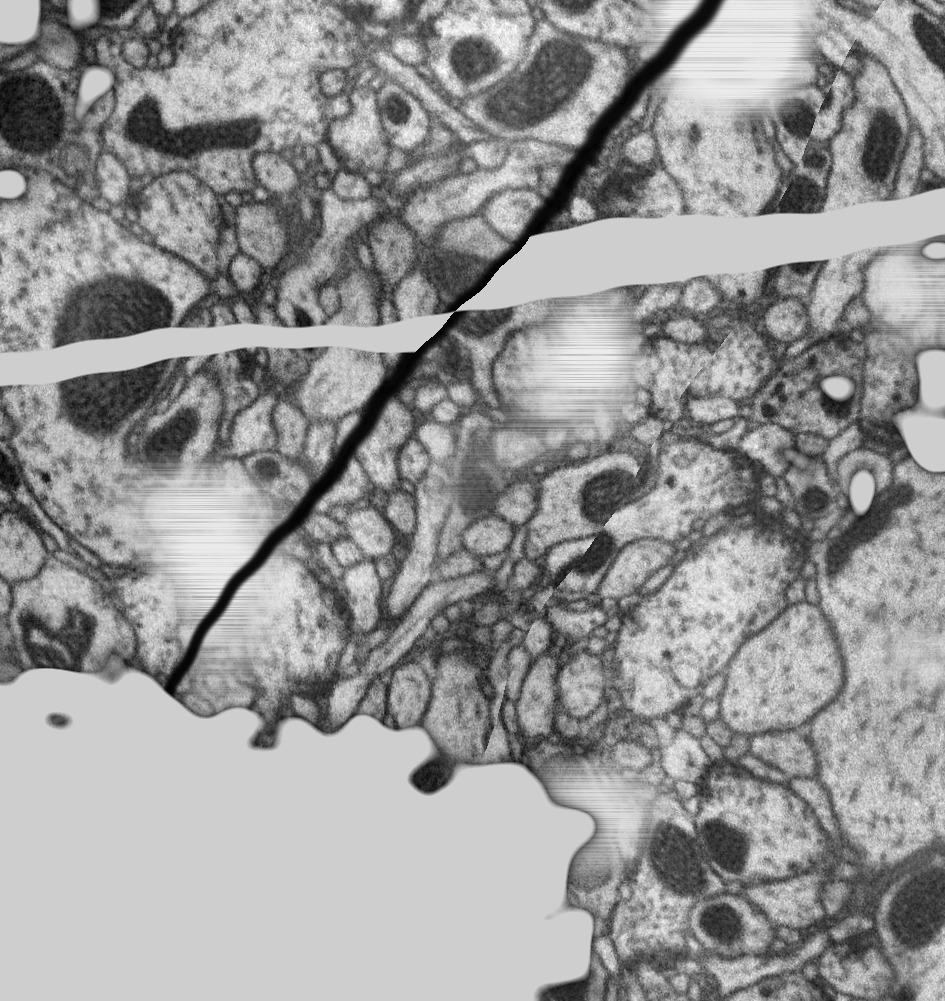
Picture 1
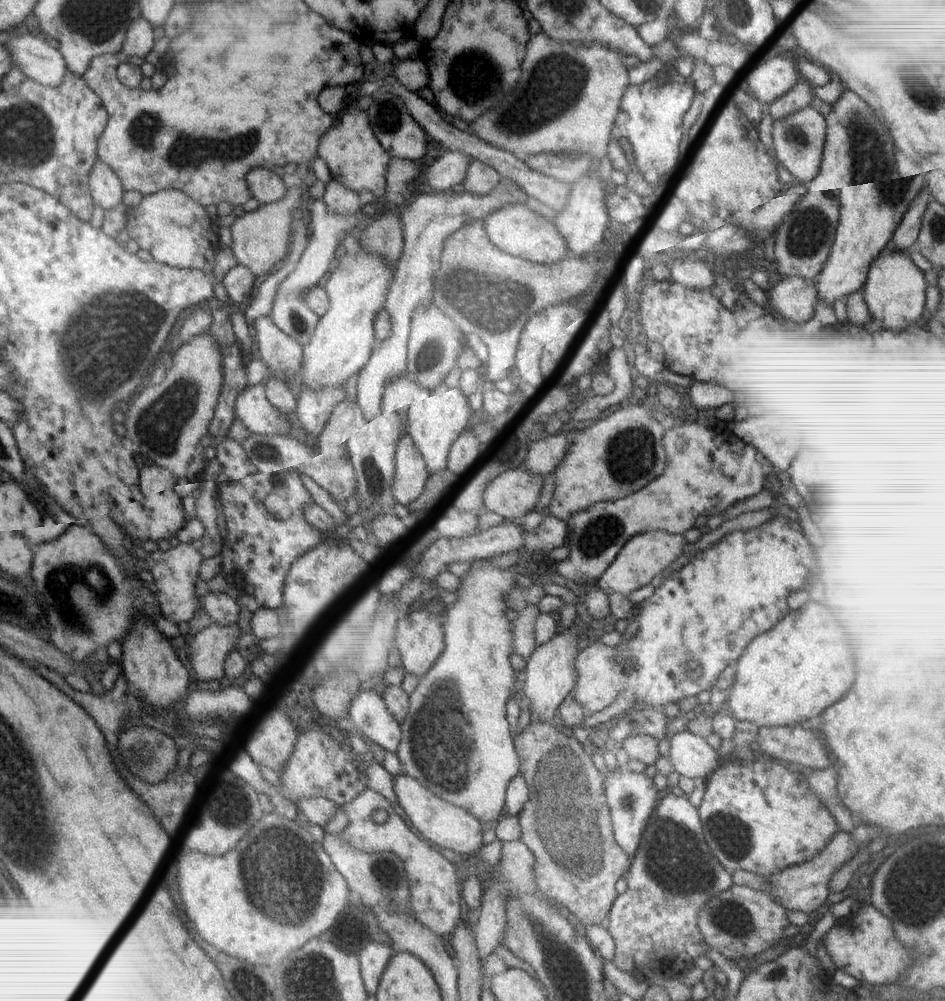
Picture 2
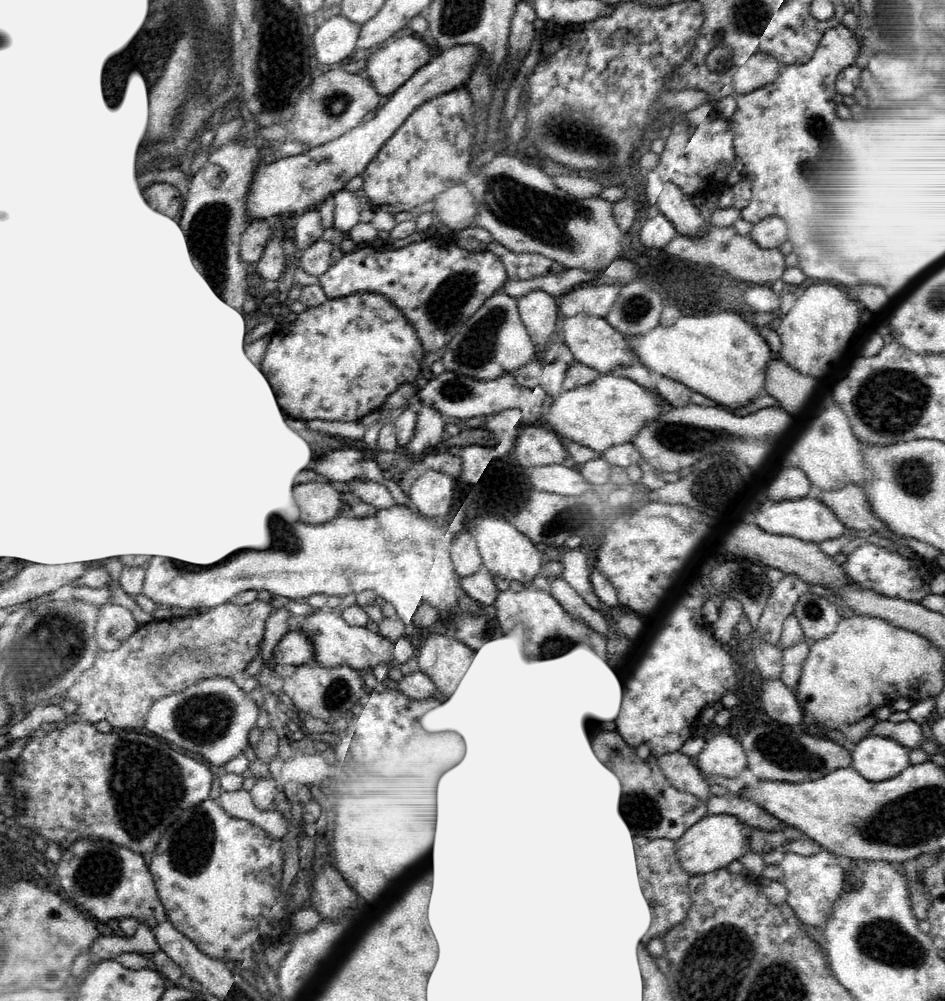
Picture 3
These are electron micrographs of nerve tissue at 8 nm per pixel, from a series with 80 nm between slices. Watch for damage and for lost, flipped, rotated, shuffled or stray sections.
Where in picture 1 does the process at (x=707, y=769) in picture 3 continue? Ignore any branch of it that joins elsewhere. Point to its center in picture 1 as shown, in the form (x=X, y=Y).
(x=785, y=323)

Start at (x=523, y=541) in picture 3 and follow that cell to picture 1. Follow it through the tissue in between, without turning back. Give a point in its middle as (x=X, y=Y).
(x=491, y=535)

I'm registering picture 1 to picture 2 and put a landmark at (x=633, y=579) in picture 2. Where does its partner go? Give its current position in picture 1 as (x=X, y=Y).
(x=626, y=586)

